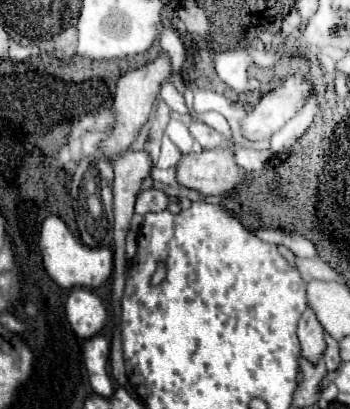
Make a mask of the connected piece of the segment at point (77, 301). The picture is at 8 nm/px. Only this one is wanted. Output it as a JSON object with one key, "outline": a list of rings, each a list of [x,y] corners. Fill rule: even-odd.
{"outline":[[[73,289],[69,293],[65,309],[71,329],[83,339],[97,335],[107,321],[105,305],[97,301],[97,295],[87,289]]]}

